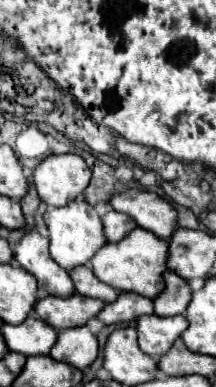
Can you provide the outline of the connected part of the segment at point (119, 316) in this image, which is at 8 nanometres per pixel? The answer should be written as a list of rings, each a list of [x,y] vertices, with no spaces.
[[[120,293],[118,299],[114,303],[108,303],[98,317],[106,325],[112,325],[136,321],[142,315],[152,315],[152,299],[142,297],[138,293]]]

